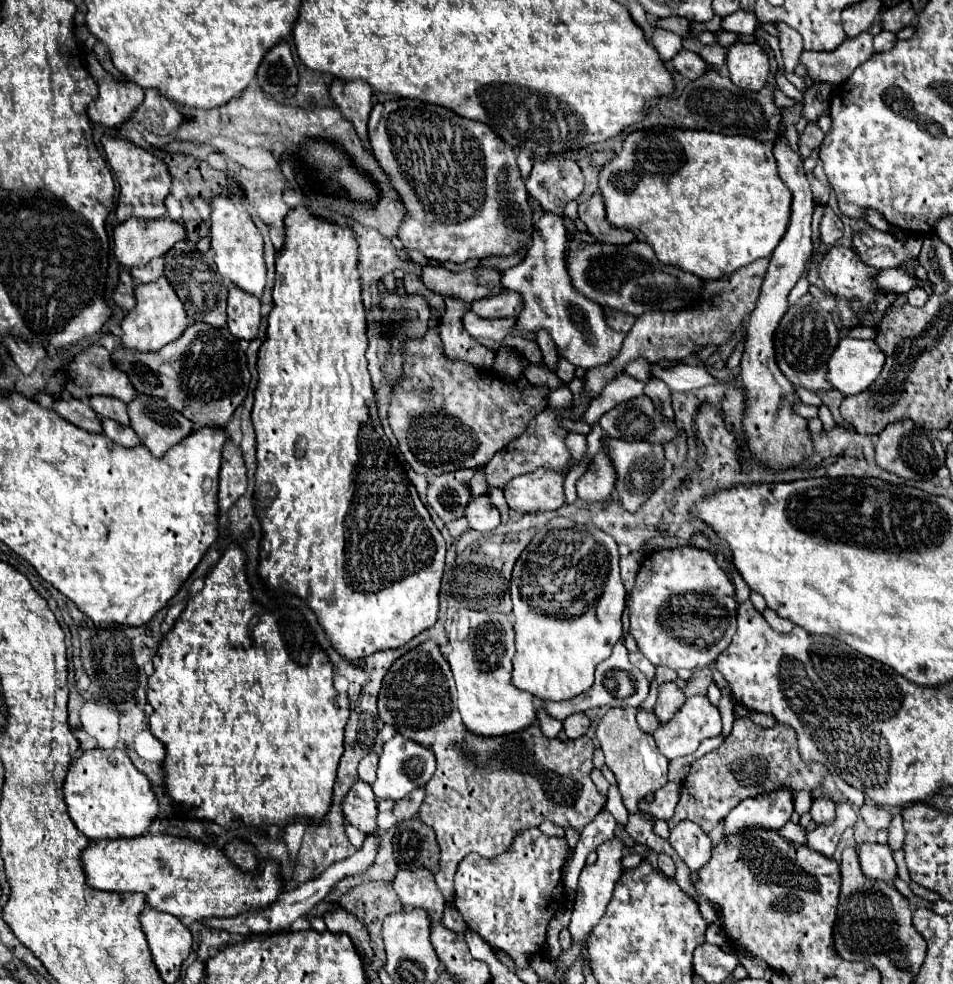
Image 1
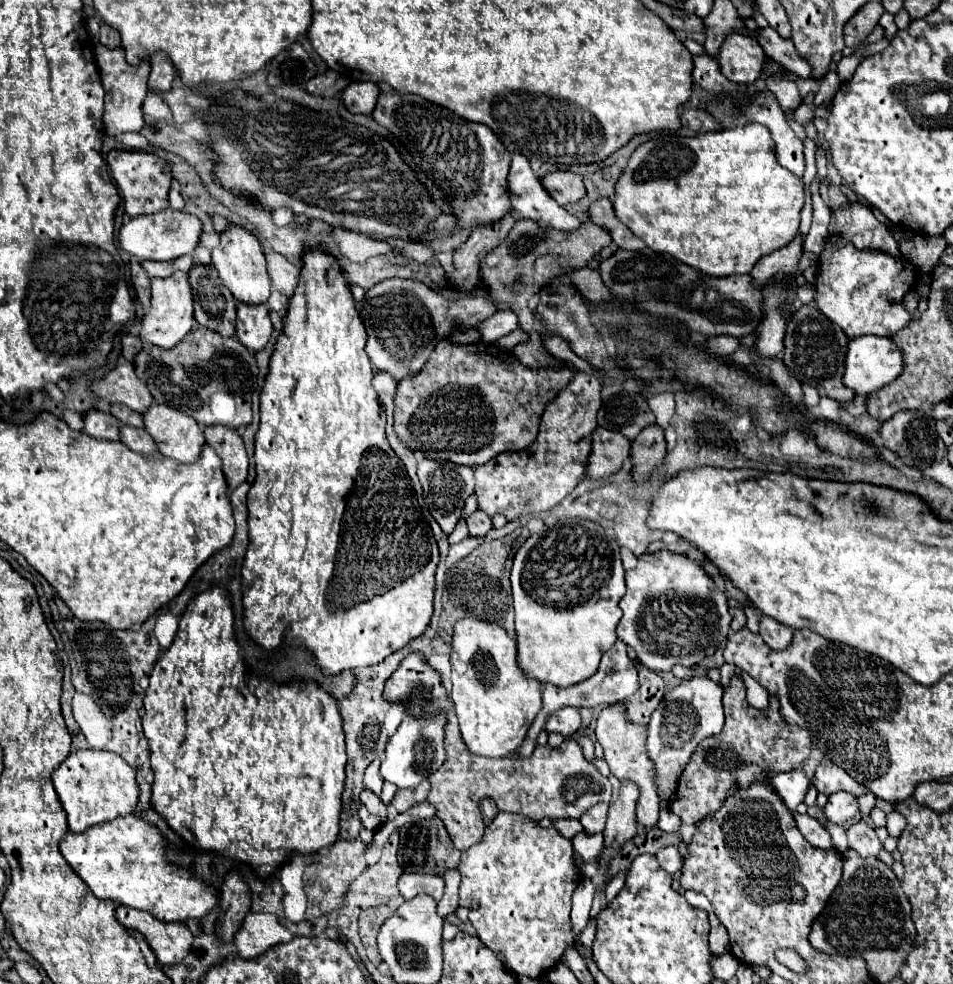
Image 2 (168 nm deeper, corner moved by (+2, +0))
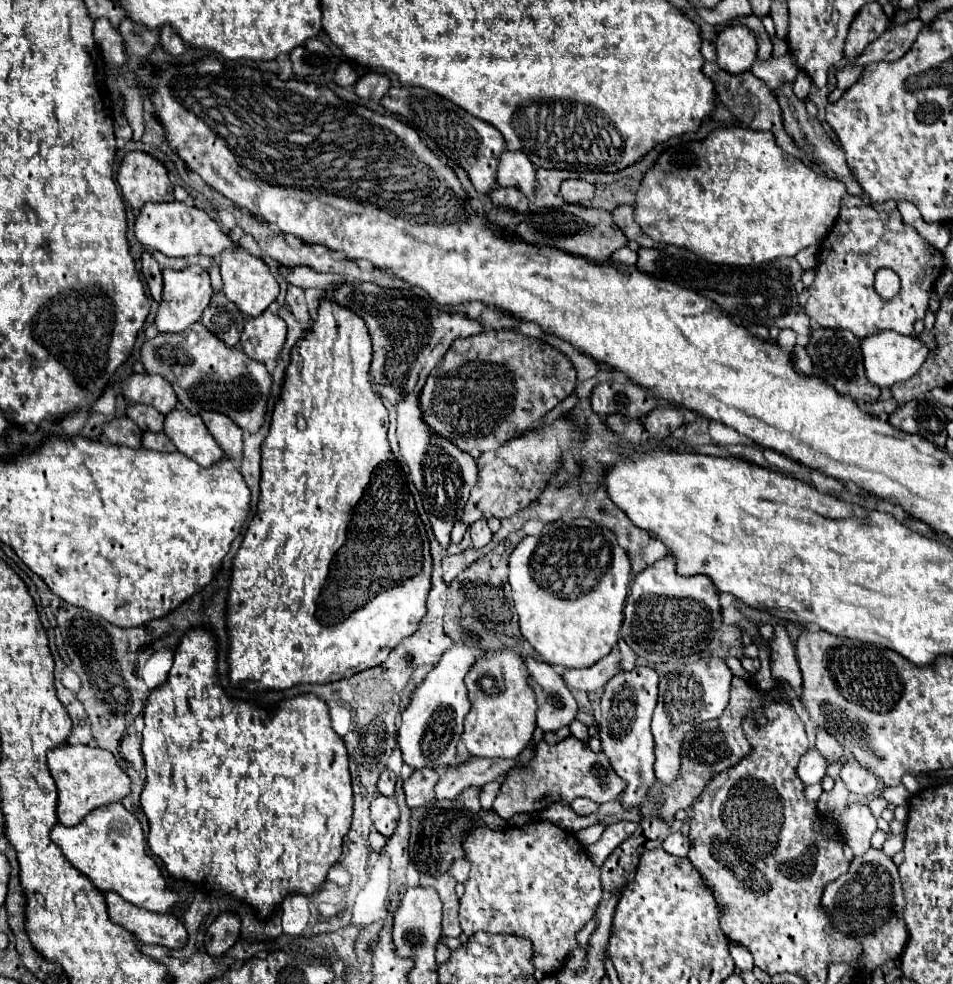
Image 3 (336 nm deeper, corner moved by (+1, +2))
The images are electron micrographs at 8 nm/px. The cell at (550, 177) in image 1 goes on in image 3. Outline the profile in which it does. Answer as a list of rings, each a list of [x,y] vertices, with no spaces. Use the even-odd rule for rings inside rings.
[[[569,179],[561,183],[561,195],[567,203],[583,203],[583,201],[593,199],[595,185],[581,179]]]

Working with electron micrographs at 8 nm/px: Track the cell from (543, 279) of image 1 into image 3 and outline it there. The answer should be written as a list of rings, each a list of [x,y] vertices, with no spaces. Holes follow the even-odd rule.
[[[503,151],[497,167],[501,187],[517,187],[527,197],[535,193],[535,169],[523,151]]]

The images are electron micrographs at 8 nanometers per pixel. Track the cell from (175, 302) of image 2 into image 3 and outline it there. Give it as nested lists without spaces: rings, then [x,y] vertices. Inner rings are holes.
[[[191,265],[181,271],[163,269],[163,281],[165,281],[163,301],[161,301],[157,317],[155,317],[155,327],[159,329],[159,333],[181,333],[185,327],[189,327],[191,323],[201,319],[203,309],[211,301],[213,287],[211,287],[209,273],[205,269],[201,269],[199,265]]]

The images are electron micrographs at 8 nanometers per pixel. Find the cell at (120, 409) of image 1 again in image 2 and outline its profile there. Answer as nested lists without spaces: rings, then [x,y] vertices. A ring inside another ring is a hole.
[[[114,403],[110,405],[110,413],[122,423],[122,425],[132,425],[132,427],[142,427],[142,417],[140,413],[134,413],[132,409],[128,409],[122,403]]]

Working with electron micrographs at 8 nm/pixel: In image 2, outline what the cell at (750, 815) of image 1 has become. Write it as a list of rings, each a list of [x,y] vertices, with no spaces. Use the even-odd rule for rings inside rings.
[[[794,769],[788,773],[776,773],[774,777],[770,777],[770,785],[774,793],[778,793],[782,803],[792,813],[796,813],[796,807],[804,801],[804,795],[810,787],[810,779],[804,775],[802,769]]]

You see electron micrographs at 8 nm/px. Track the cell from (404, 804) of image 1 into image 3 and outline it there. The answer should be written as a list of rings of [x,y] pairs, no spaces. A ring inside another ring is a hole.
[[[423,767],[423,769],[415,771],[409,779],[403,781],[407,805],[411,809],[415,809],[415,807],[421,807],[421,805],[427,805],[429,801],[433,801],[437,781],[439,781],[439,773],[431,767]]]

